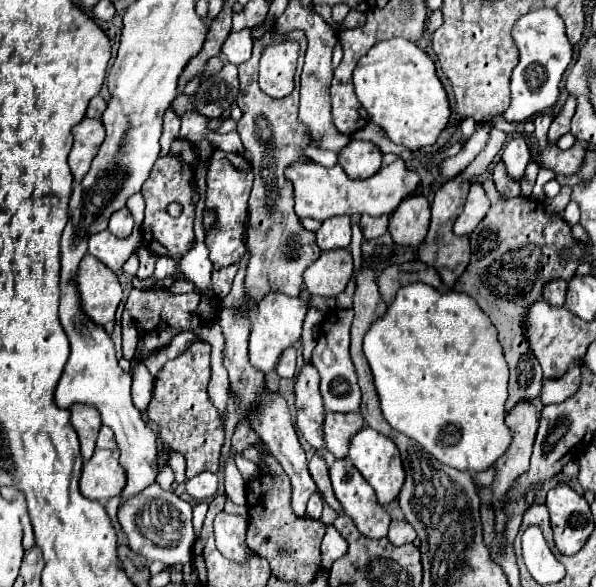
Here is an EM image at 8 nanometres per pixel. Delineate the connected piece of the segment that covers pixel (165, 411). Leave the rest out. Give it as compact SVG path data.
M195 342L179 358L167 362L155 378L153 398L147 406L149 420L161 426L159 428L161 444L185 456L187 478L193 478L203 470L217 472L219 450L223 444L221 418L207 396L207 384L211 378L209 354L211 354L211 346L207 342Z

